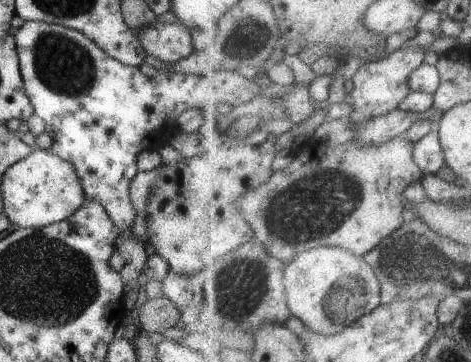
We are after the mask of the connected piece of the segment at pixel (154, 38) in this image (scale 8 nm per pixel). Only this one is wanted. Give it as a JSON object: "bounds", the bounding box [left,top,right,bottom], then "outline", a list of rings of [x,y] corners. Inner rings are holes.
{"bounds":[137,21,195,65],"outline":[[[155,21],[141,29],[137,36],[146,54],[167,64],[172,65],[195,52],[190,30],[181,23]]]}

